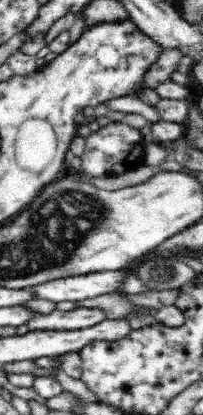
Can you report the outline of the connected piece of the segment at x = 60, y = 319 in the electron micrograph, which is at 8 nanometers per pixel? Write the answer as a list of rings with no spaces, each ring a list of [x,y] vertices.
[[[78,307],[71,311],[55,309],[50,314],[38,313],[27,325],[34,330],[84,330],[100,324],[108,319],[106,313],[99,308]]]

